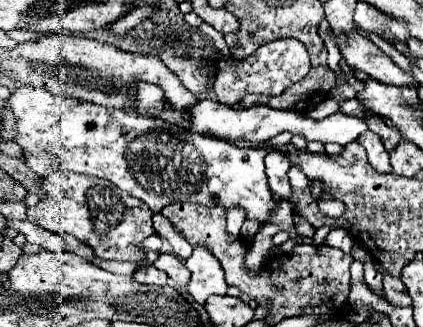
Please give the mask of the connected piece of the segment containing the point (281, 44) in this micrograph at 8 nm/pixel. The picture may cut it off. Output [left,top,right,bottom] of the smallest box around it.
[212,38,310,106]

